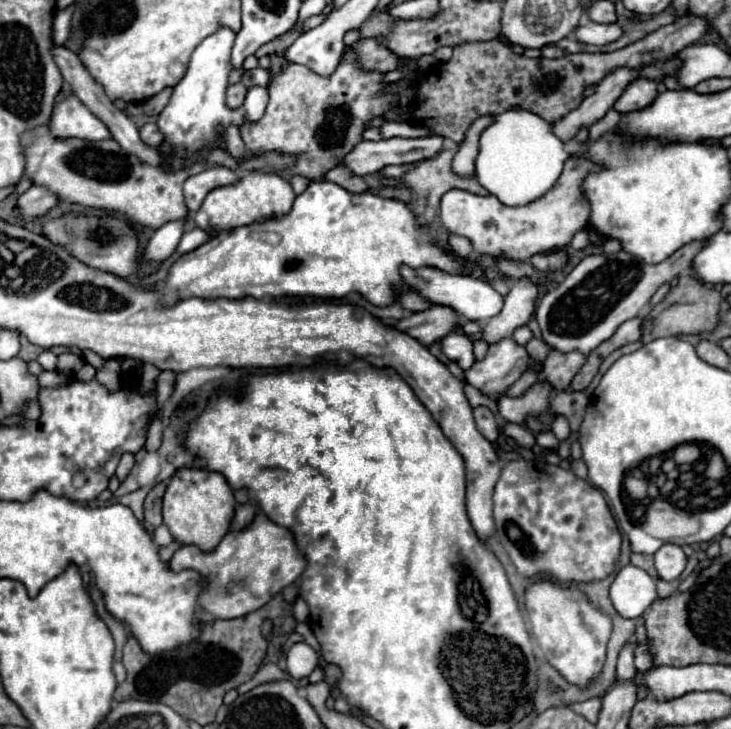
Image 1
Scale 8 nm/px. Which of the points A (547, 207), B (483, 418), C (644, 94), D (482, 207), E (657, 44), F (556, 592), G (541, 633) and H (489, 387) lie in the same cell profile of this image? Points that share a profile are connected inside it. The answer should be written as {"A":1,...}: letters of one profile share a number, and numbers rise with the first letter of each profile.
{"A":1,"B":2,"C":3,"D":1,"E":4,"F":5,"G":5,"H":6}

